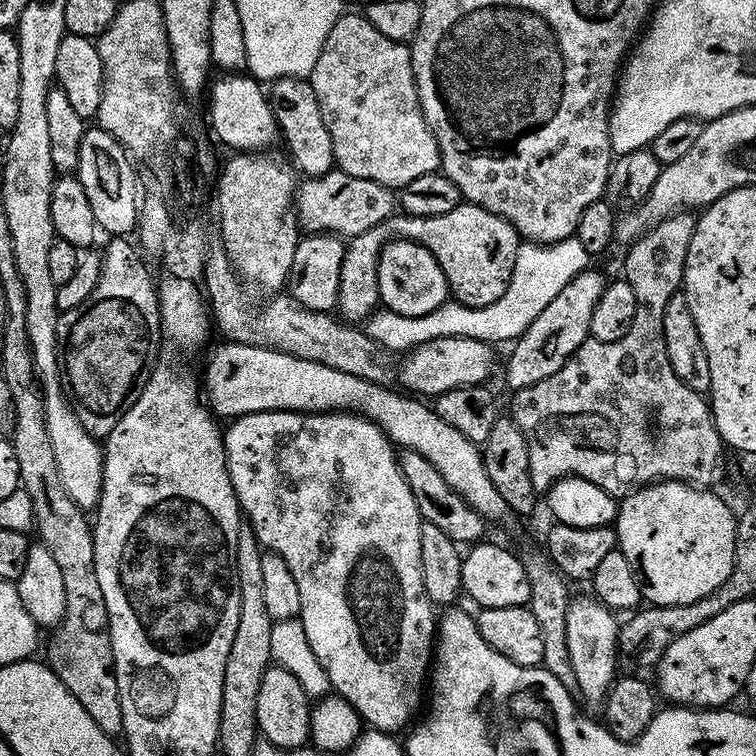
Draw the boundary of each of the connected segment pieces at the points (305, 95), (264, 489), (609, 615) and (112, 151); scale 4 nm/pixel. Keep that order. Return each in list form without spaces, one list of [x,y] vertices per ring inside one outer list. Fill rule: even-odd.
[[[294,76],[273,80],[267,97],[276,119],[276,127],[282,137],[282,144],[284,140],[289,154],[292,155],[291,163],[295,171],[304,178],[324,176],[327,172],[333,171],[336,162],[334,146],[330,146],[330,132],[322,122],[322,112],[318,110],[318,98],[314,94],[311,83],[307,79]]]
[[[251,412],[235,417],[229,424],[232,425],[223,429],[225,466],[239,510],[247,527],[252,528],[261,549],[286,558],[286,566],[290,566],[290,574],[294,574],[294,582],[298,582],[298,595],[302,597],[300,622],[305,627],[310,649],[328,672],[335,695],[350,702],[361,721],[373,729],[389,734],[399,733],[399,728],[407,729],[413,723],[412,715],[422,708],[420,691],[423,688],[425,691],[430,665],[434,660],[438,612],[426,594],[426,586],[422,586],[422,545],[418,543],[422,519],[415,496],[400,468],[397,449],[373,420],[354,412]]]
[[[573,599],[568,605],[566,646],[570,646],[570,666],[574,666],[574,678],[578,678],[579,695],[600,706],[612,688],[612,681],[618,676],[618,620],[612,609],[604,607],[599,600],[587,599]]]
[[[98,126],[85,127],[81,145],[78,147],[78,164],[74,175],[86,192],[97,229],[101,233],[109,232],[109,237],[127,237],[128,231],[137,227],[138,196],[136,200],[135,170],[137,171],[132,157],[109,132]]]

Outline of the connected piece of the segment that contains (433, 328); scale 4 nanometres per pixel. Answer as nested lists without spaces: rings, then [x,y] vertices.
[[[575,236],[553,244],[524,242],[514,258],[514,274],[510,274],[506,294],[502,294],[498,302],[490,302],[488,306],[481,308],[468,308],[459,302],[445,302],[430,310],[430,314],[421,316],[403,316],[397,312],[380,310],[367,321],[366,331],[381,349],[389,348],[400,354],[439,336],[469,336],[489,342],[512,342],[523,334],[526,326],[534,322],[534,318],[538,318],[538,314],[542,314],[542,310],[546,310],[546,306],[550,306],[550,301],[558,294],[558,290],[562,290],[566,282],[573,280],[589,264],[590,258],[582,242],[578,242]]]

